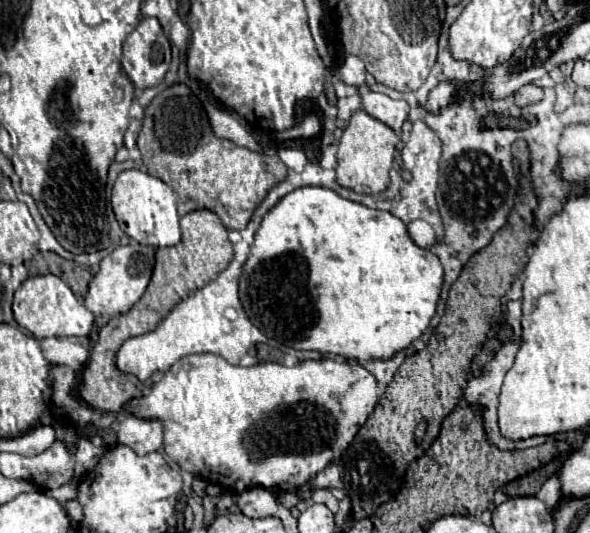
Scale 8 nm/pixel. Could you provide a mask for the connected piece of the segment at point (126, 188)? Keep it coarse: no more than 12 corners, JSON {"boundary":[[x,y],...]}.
{"boundary":[[143,170],[111,192],[121,230],[145,246],[181,242],[177,196]]}

